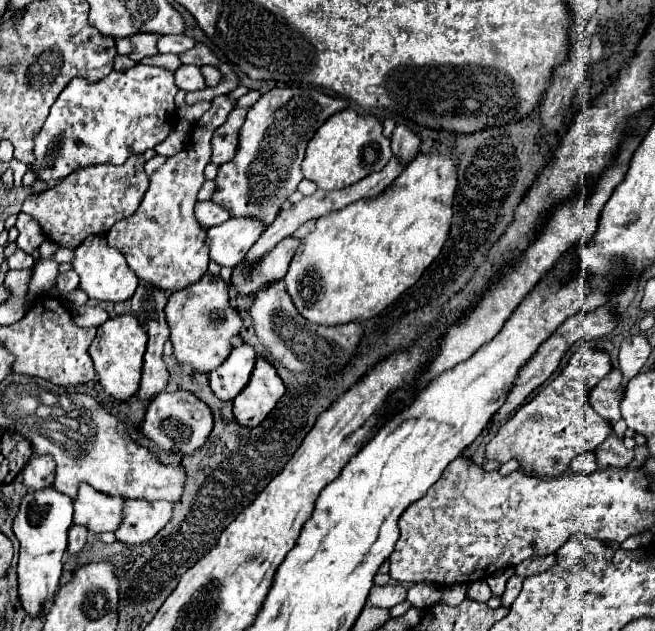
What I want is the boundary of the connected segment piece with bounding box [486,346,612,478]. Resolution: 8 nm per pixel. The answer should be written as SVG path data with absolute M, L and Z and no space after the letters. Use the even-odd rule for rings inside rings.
M580 346L562 372L548 380L530 402L522 404L516 414L500 426L500 432L486 446L486 460L500 464L518 460L526 474L542 478L558 478L570 472L570 464L576 456L594 450L610 434L610 424L590 406L590 390L610 370L612 364L606 352Z

